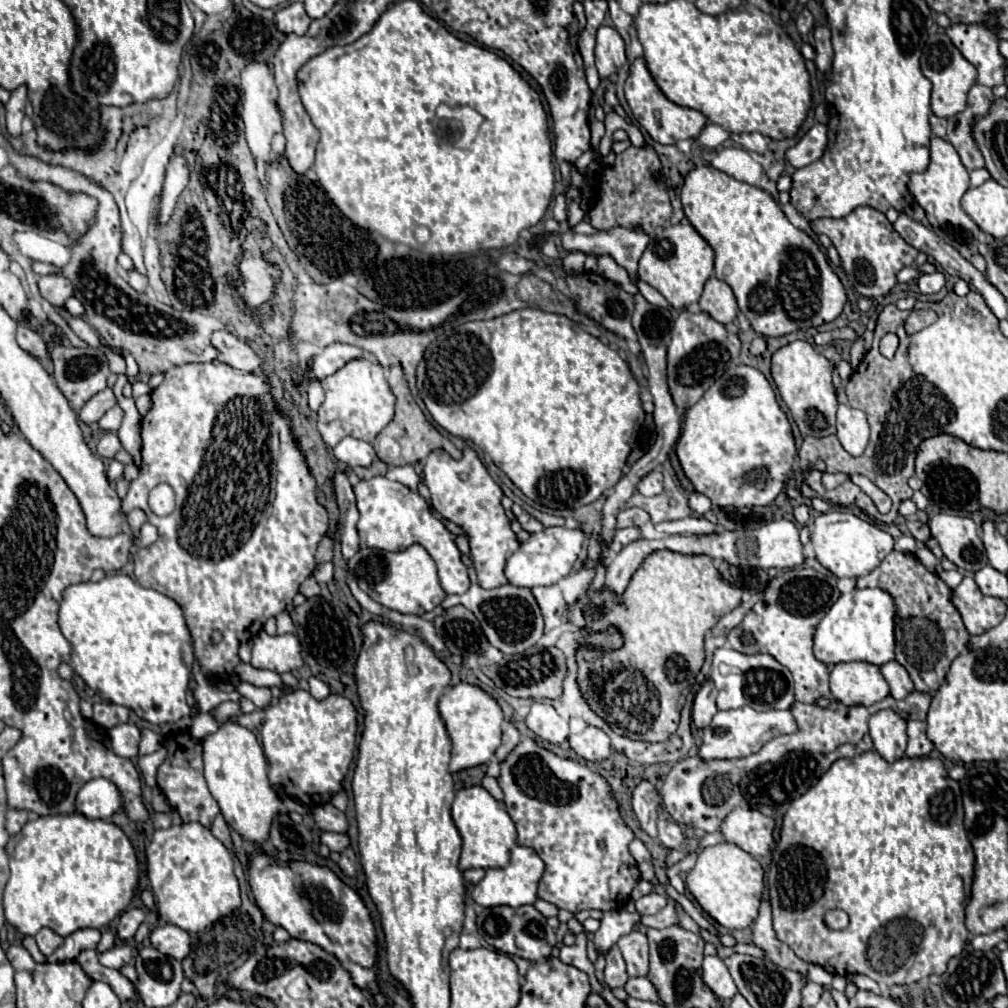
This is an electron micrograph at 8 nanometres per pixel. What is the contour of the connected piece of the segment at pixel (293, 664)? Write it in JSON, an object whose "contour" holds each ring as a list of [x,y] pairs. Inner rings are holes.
{"contour":[[[260,630],[254,636],[254,648],[252,648],[252,660],[250,664],[254,668],[272,670],[276,674],[292,672],[304,664],[300,654],[300,642],[296,634],[282,634],[282,636],[270,636],[264,630]]]}

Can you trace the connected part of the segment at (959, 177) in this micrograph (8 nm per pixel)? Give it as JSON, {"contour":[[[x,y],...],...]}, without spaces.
{"contour":[[[938,136],[930,138],[930,164],[924,172],[910,174],[908,188],[910,188],[912,198],[926,210],[928,222],[932,224],[934,232],[944,242],[952,244],[964,258],[970,258],[970,254],[978,252],[980,228],[960,206],[960,198],[970,188],[968,170],[960,162],[960,156],[958,156],[958,152],[954,150],[954,146],[950,142],[946,142],[944,138],[938,138]]]}

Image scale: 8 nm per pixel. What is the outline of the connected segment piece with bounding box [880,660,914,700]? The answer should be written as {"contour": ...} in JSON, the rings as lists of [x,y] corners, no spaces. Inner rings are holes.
{"contour":[[[892,660],[892,662],[884,664],[880,670],[882,670],[882,676],[886,678],[886,682],[890,684],[890,694],[892,694],[896,700],[906,698],[906,696],[914,690],[914,684],[912,684],[910,676],[908,676],[906,668],[904,668],[900,662]]]}

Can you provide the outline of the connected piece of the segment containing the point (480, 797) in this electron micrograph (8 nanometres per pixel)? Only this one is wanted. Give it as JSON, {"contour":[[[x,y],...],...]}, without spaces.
{"contour":[[[478,784],[458,790],[452,806],[452,818],[456,822],[456,828],[462,828],[460,870],[504,868],[510,862],[510,848],[516,844],[516,828],[504,806],[498,800],[494,800],[486,788]]]}

